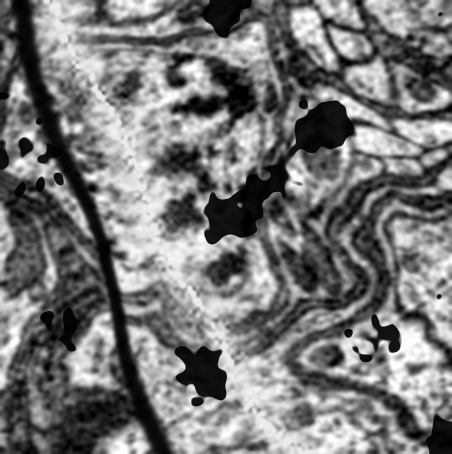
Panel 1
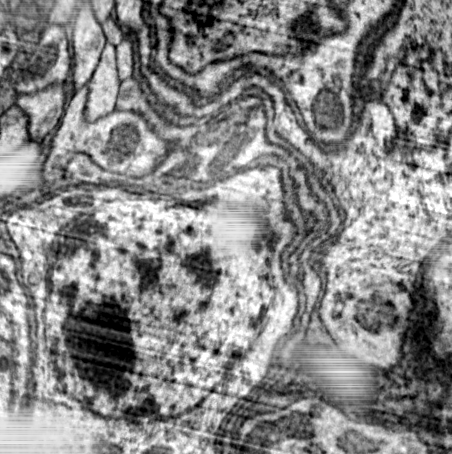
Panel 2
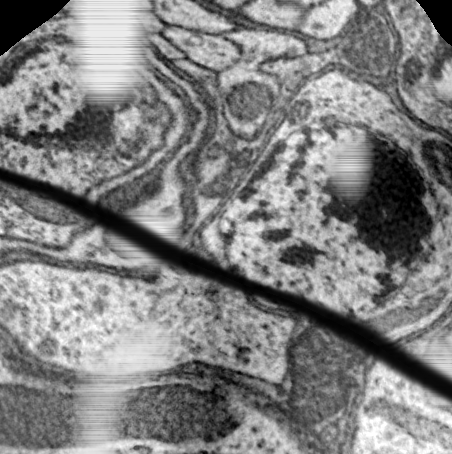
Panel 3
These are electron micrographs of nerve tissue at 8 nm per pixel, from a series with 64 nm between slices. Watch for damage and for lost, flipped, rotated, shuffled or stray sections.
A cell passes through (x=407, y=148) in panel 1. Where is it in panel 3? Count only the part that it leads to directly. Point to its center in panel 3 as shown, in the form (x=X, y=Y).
(x=213, y=51)

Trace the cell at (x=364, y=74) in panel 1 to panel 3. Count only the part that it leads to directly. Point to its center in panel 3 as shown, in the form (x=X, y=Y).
(x=264, y=7)

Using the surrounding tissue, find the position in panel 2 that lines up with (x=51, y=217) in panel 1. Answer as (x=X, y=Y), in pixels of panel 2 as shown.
(x=252, y=411)

